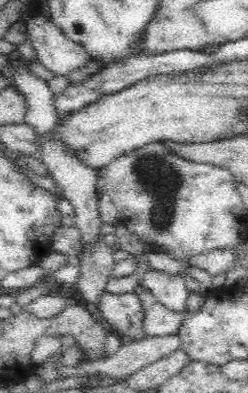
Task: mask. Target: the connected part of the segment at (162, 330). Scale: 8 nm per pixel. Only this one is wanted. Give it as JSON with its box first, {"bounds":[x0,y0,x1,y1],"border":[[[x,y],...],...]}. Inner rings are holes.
{"bounds":[135,285,185,336],"border":[[[141,285],[135,288],[135,293],[142,299],[144,308],[143,332],[145,336],[171,336],[176,335],[184,325],[185,313],[176,313],[163,306],[151,293],[143,290]]]}

